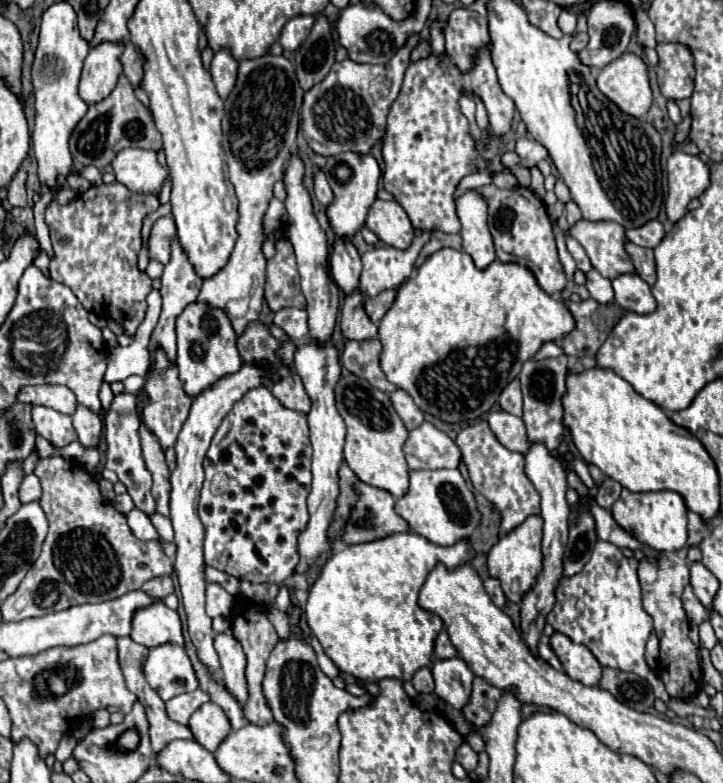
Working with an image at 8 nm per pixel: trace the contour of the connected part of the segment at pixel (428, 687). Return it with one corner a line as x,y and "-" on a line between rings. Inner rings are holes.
429,667
419,669
419,671
413,675
411,683
413,683
413,687
415,687
419,693
431,693
433,687
435,687
435,685
433,685
433,673
431,673
431,669
429,669

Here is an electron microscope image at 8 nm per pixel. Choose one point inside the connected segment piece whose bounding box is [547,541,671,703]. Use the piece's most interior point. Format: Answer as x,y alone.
600,608

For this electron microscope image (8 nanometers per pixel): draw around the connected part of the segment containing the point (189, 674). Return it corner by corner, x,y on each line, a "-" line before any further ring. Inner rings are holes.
165,643
163,647
153,647
145,661
145,679
159,693
163,701
177,697
187,691
195,691
199,681
195,669
183,647

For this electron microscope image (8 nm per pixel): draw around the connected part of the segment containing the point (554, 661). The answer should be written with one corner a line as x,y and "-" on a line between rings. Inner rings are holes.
543,635
541,639
539,639
539,645
537,645
537,651
539,651
539,657
541,659
545,659
551,667
555,667
557,671
561,669
561,663
559,663
559,659
557,659
557,655
553,653
553,649
551,649
551,645
549,645
549,639

